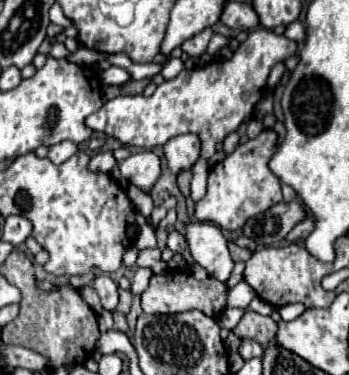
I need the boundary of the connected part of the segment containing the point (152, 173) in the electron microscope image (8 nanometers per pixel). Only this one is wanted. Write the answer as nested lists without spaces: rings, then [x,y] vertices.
[[[148,150],[134,152],[120,162],[120,174],[128,178],[130,184],[142,190],[150,190],[160,176],[160,158]]]

